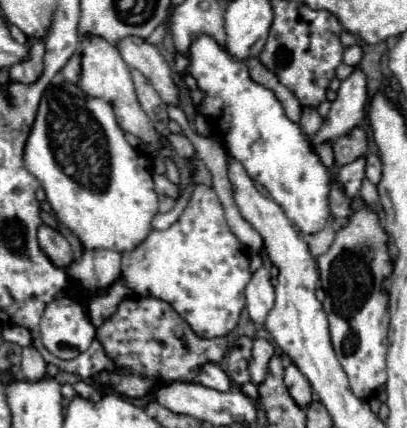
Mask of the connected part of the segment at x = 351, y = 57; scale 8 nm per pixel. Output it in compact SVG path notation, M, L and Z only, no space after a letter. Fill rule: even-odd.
M358 44L346 48L344 52L344 62L350 64L350 66L358 66L360 64L360 58L362 58L362 48Z

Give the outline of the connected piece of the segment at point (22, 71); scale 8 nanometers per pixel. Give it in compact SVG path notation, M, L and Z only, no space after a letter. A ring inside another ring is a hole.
M28 40L30 46L30 56L28 60L22 60L14 64L8 74L10 82L20 82L20 84L32 84L42 76L42 58L44 58L44 44L40 40Z

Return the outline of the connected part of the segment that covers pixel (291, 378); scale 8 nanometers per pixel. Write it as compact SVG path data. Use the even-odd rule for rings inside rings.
M290 364L286 368L284 382L286 382L286 388L288 388L290 396L294 398L294 402L302 410L306 410L310 406L310 400L312 400L312 388L310 388L310 382L306 380L306 376L294 364Z

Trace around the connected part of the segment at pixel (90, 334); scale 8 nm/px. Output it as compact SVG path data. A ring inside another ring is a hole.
M58 296L42 314L40 334L48 352L70 360L92 344L96 328L86 320L86 308L74 296Z

